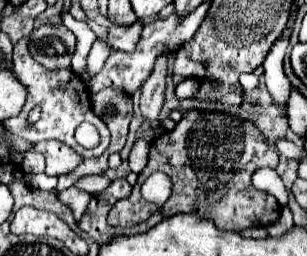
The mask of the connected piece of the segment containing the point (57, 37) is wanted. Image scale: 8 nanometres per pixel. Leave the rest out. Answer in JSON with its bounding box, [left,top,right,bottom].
[30,23,76,69]

